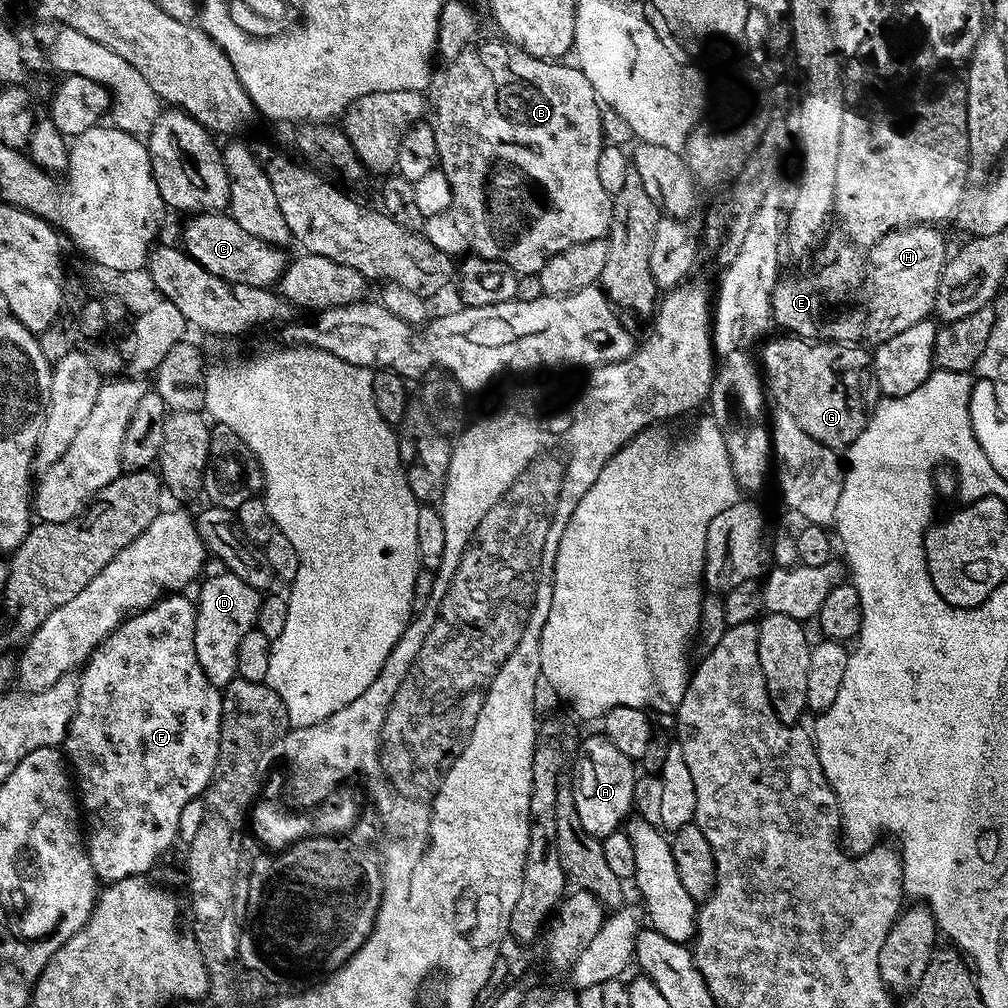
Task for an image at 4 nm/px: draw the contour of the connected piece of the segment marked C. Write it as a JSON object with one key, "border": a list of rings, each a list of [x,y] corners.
{"border":[[[223,211],[202,212],[191,217],[184,228],[182,247],[198,266],[218,274],[231,284],[245,284],[259,288],[272,288],[280,279],[286,267],[285,249],[275,244],[259,240],[246,233],[234,218]]]}

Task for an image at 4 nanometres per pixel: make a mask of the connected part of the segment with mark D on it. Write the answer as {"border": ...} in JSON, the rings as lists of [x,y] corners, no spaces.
{"border":[[[220,570],[217,576],[203,581],[195,602],[194,654],[198,654],[202,674],[218,689],[222,690],[230,681],[237,679],[238,645],[248,632],[255,629],[261,599],[257,589],[246,586],[242,578],[227,570]]]}

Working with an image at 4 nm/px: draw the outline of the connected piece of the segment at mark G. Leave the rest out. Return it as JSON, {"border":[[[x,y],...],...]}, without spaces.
{"border":[[[791,334],[776,335],[780,336],[773,340],[765,339],[758,352],[758,363],[771,399],[773,396],[778,407],[791,414],[798,426],[802,426],[802,430],[806,430],[806,434],[810,434],[810,438],[818,441],[823,448],[847,449],[858,434],[862,434],[868,422],[866,408],[864,412],[864,371],[867,373],[870,368],[869,349],[867,352],[864,348],[856,348],[860,346],[852,342],[813,342]]]}

